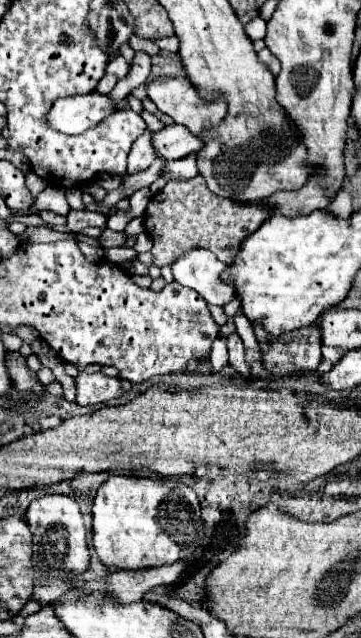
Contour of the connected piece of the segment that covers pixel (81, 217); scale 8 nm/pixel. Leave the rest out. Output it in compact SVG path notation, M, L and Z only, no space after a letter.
M70 210L68 212L68 224L66 228L74 234L84 230L86 226L96 226L96 228L106 228L108 216L102 212L90 212L90 210Z

